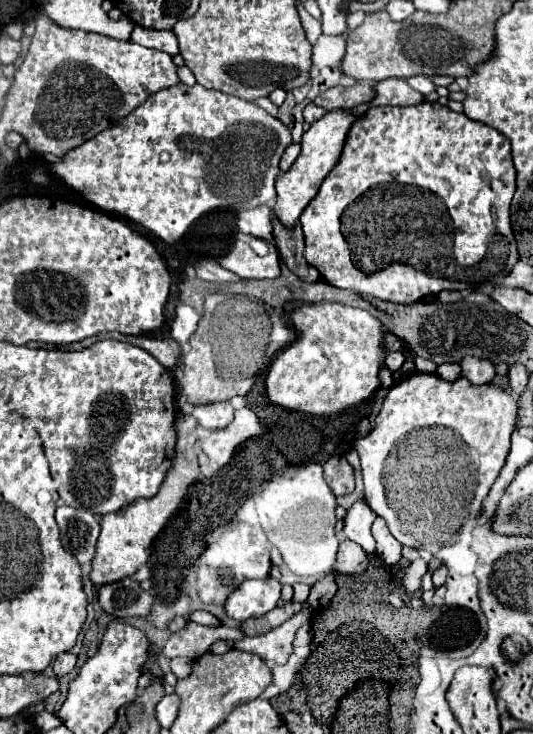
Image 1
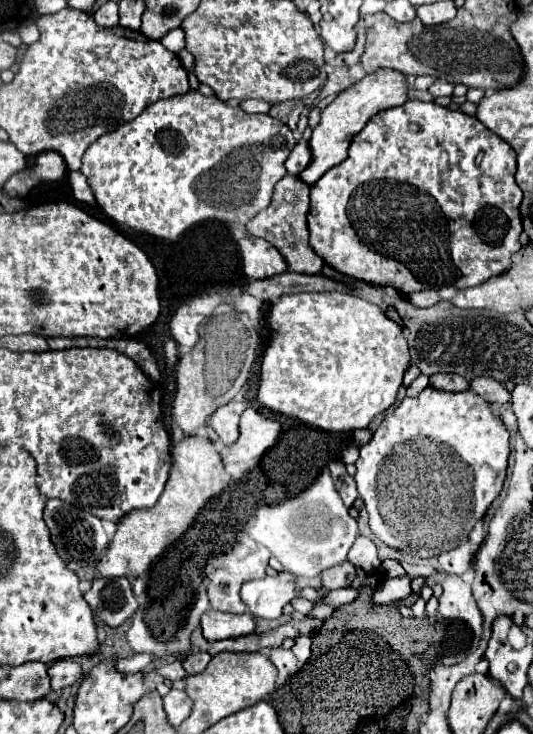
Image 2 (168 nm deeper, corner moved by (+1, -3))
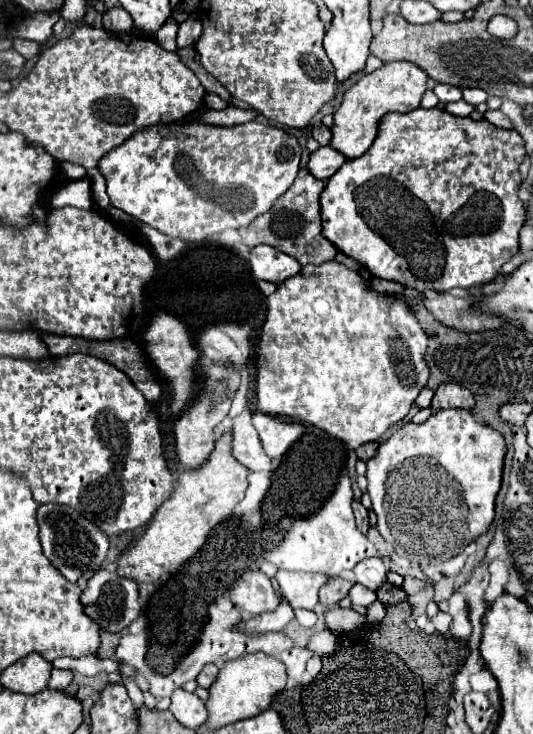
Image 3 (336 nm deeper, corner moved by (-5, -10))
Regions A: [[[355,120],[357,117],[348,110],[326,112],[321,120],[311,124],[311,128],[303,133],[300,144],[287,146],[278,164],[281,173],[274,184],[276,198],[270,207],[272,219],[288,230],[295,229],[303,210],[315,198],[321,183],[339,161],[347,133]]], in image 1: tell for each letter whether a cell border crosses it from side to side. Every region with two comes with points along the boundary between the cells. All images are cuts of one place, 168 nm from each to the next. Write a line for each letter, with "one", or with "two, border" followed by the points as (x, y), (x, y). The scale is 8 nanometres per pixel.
A: two, border (300, 144), (296, 158), (281, 173)

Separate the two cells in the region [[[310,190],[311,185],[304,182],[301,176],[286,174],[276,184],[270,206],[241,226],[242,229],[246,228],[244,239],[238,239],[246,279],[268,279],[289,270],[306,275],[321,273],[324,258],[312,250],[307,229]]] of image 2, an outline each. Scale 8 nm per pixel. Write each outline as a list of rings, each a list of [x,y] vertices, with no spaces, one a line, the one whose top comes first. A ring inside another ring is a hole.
[[[286,174],[276,184],[270,206],[256,213],[249,221],[245,221],[245,224],[241,227],[242,229],[246,228],[245,235],[262,238],[273,247],[276,247],[286,263],[288,263],[290,271],[315,275],[321,273],[325,262],[321,255],[312,250],[309,243],[307,213],[311,204],[310,190],[311,185],[304,182],[301,176]]]
[[[247,235],[243,238],[238,239],[238,244],[246,279],[268,279],[289,271],[288,263],[276,247],[262,238]]]

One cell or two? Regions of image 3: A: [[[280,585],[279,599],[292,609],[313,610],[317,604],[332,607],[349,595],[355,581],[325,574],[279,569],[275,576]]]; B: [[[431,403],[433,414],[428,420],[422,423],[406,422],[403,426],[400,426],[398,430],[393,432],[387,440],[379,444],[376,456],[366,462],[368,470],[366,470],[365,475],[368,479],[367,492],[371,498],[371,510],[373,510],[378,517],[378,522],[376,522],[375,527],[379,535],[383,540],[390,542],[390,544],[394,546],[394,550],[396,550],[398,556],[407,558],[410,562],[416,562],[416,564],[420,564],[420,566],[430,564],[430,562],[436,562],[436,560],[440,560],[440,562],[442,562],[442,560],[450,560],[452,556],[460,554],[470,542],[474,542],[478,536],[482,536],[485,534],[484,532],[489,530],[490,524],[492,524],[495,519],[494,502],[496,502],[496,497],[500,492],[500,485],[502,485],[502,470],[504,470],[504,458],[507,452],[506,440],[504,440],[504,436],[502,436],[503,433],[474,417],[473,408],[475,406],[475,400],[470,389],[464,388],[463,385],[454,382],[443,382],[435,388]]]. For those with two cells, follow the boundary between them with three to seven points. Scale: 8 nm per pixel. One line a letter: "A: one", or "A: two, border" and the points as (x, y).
A: two, border (329, 577), (318, 590), (319, 602)
B: two, border (472, 411), (463, 407), (450, 407), (433, 412)

